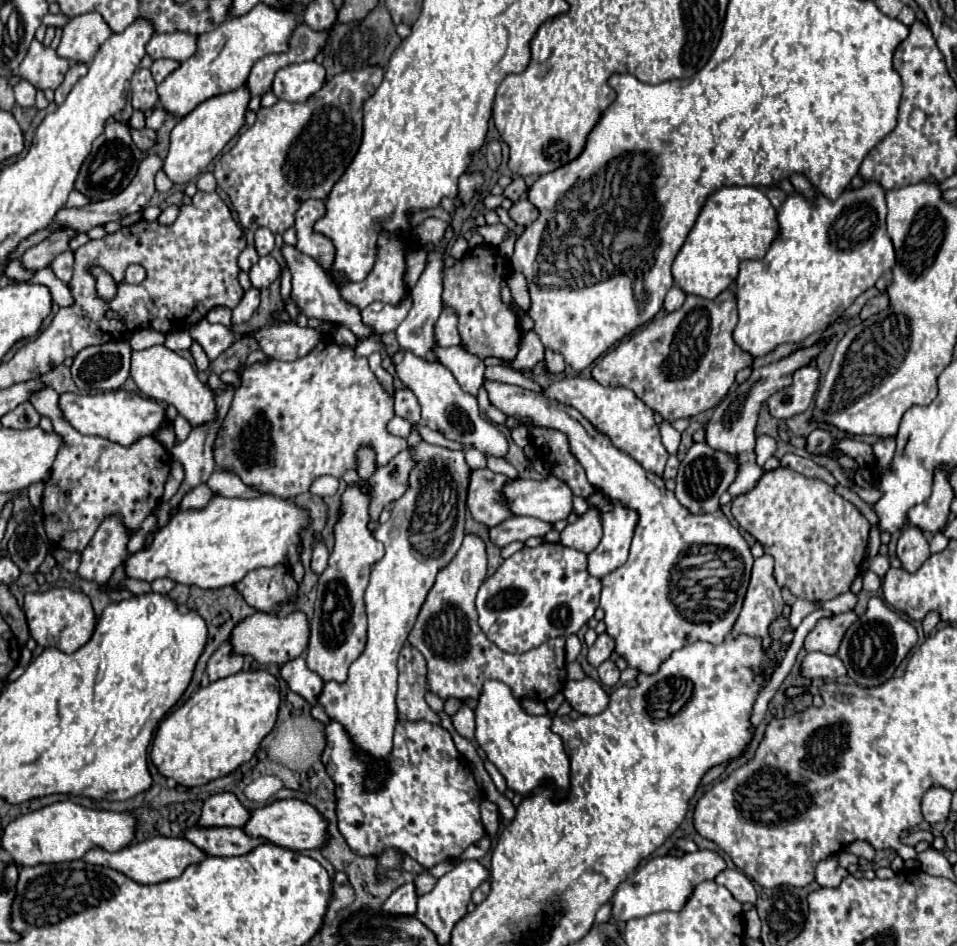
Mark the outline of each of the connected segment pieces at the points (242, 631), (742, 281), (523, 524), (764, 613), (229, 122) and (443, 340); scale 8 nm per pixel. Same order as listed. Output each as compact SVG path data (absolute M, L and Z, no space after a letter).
M256 611L254 615L246 617L232 629L232 651L238 655L250 655L258 663L276 663L282 665L282 661L290 661L294 657L300 657L304 649L308 647L308 621L306 615L300 611L294 611L286 617L270 615Z
M868 181L860 189L846 189L836 201L828 201L818 193L814 203L808 203L800 193L790 195L778 211L780 237L772 243L770 251L758 261L742 261L736 277L738 325L734 329L736 345L752 357L764 357L782 343L800 343L816 331L826 329L836 321L854 299L866 289L874 287L876 279L894 267L896 255L892 241L884 229L886 205L884 189Z
M508 517L496 527L488 527L488 537L496 547L506 547L512 541L526 541L528 537L544 537L552 529L534 517Z
M762 555L760 559L754 561L752 567L752 577L750 577L750 585L744 597L744 605L740 609L740 615L732 627L730 637L736 639L740 635L748 635L748 637L756 637L762 641L762 649L768 649L772 643L772 635L770 635L770 625L776 617L780 617L784 613L784 599L780 593L780 587L776 585L774 577L772 577L772 557Z
M242 85L236 91L222 93L202 101L194 111L182 117L170 133L170 151L162 167L164 173L174 183L188 183L194 177L198 177L212 163L212 159L220 155L226 143L242 129L242 125L246 123L248 103L250 103L250 91L248 85Z
M442 305L442 313L434 325L434 339L438 341L438 345L444 347L452 347L452 345L462 347L462 339L458 333L458 313L448 305Z

